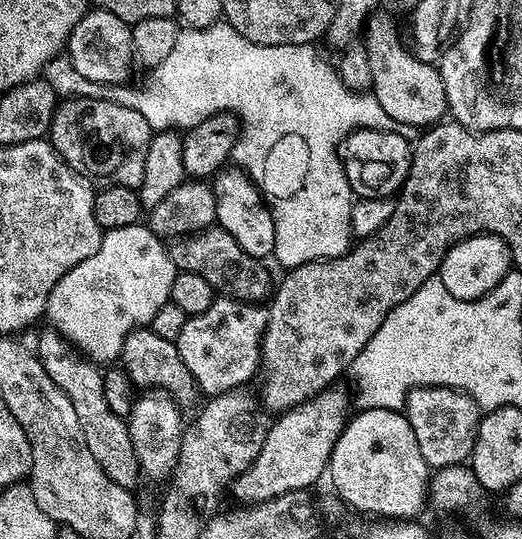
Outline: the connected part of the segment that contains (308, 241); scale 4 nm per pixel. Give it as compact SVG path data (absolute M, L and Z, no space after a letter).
M218 22L206 28L186 27L184 30L178 31L177 41L171 49L171 54L168 54L167 58L164 58L160 65L152 69L153 82L146 92L136 92L135 89L129 88L130 86L91 82L87 78L83 78L83 74L73 76L73 72L69 72L69 64L65 64L65 80L61 80L61 72L53 72L53 83L50 86L53 87L55 94L59 98L90 96L96 100L110 100L119 106L127 106L131 110L139 110L139 114L143 114L143 118L147 118L150 129L154 133L168 132L170 130L188 130L194 128L199 122L206 120L207 117L215 116L218 113L229 113L236 116L240 124L238 138L233 143L232 163L237 163L234 165L238 169L243 170L245 175L256 184L265 203L269 206L269 212L273 216L273 225L275 226L275 246L273 247L272 259L285 264L284 267L286 269L298 268L301 264L311 262L314 258L341 256L349 251L351 247L349 222L351 220L351 210L355 203L355 197L351 186L347 182L345 166L339 151L342 142L353 132L356 132L358 128L382 128L384 132L391 132L398 127L395 118L391 118L391 114L387 114L387 110L383 110L383 106L379 106L379 102L372 94L360 94L349 91L341 81L338 69L332 63L329 65L321 59L315 49L316 47L313 44L263 46L262 44L256 44L247 38L243 38L243 34L239 34L228 22Z

